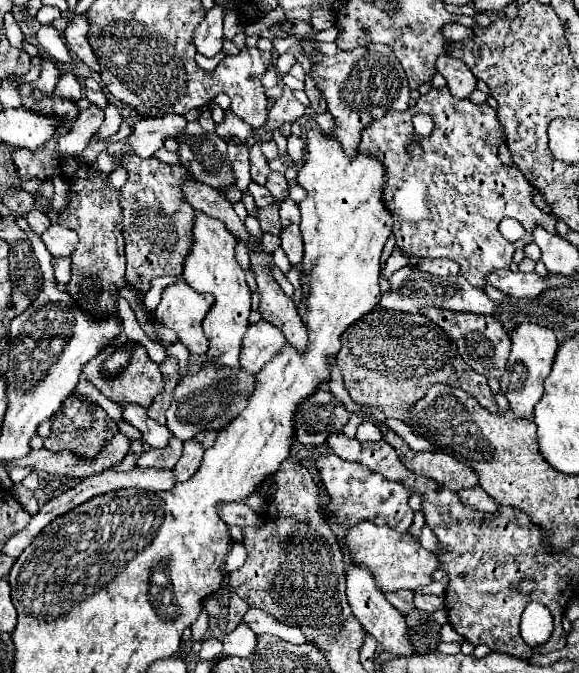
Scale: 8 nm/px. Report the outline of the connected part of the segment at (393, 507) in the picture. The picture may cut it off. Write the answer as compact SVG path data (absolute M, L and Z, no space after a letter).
M334 453L320 455L316 459L316 467L318 467L320 479L324 481L324 487L330 495L330 503L328 503L330 515L336 517L336 521L344 529L354 527L362 519L370 519L376 525L388 525L388 527L396 529L398 533L408 531L408 527L412 523L412 517L414 517L414 511L408 505L410 491L404 485L388 481L382 475L370 471L368 467L364 467L360 463L342 461Z

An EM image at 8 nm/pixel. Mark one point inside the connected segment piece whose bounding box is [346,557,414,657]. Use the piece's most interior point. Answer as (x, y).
(376, 615)

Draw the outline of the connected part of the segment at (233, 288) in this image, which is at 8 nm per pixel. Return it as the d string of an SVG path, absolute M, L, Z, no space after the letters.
M196 211L194 225L190 231L192 247L184 261L182 277L190 283L198 293L212 293L216 297L210 313L204 319L204 333L210 341L210 349L204 357L204 363L216 361L218 365L238 367L240 343L248 329L248 315L250 315L250 287L244 279L244 271L236 259L236 237L226 229L222 221L210 217L202 211Z

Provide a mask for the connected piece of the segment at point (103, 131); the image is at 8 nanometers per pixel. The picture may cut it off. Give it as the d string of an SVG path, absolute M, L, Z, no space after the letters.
M108 103L108 105L106 105L106 109L104 109L104 113L106 113L106 119L104 119L102 127L98 129L98 135L100 135L100 137L108 137L108 135L114 135L114 133L118 131L120 123L122 123L122 115L120 115L120 109L118 109L114 103Z

